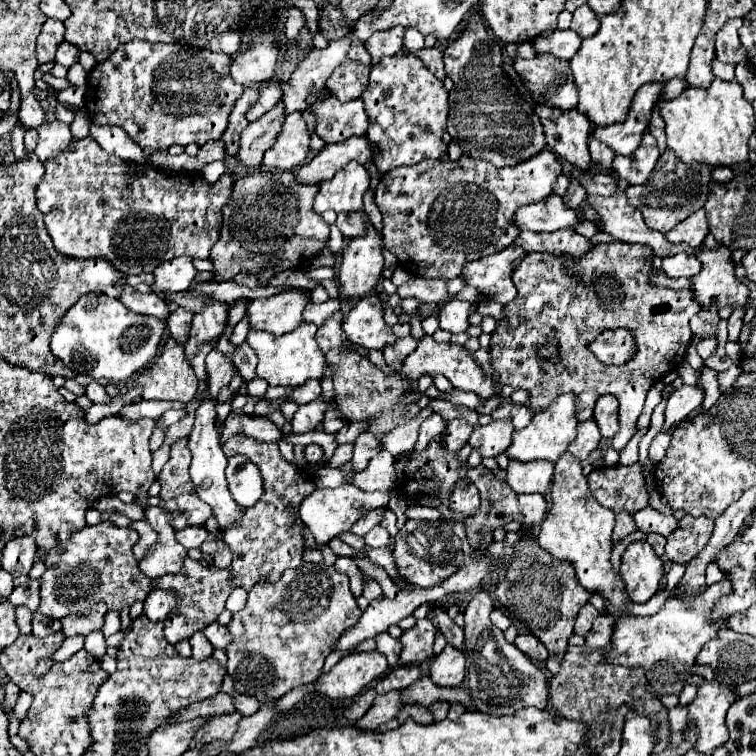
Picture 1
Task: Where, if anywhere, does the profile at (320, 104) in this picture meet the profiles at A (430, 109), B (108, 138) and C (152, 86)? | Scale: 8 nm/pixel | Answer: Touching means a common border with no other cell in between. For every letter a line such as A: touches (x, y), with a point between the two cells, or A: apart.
A: touches (367, 115)
B: apart
C: apart

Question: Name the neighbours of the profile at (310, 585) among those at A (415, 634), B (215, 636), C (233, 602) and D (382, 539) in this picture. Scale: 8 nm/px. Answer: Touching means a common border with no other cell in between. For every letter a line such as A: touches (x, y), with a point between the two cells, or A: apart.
A: apart
B: touches (231, 637)
C: touches (244, 605)
D: apart

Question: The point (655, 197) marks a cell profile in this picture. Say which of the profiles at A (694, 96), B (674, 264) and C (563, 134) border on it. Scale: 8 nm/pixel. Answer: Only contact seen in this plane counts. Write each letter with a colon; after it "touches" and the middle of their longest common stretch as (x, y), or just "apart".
A: touches (687, 163)
B: apart
C: apart

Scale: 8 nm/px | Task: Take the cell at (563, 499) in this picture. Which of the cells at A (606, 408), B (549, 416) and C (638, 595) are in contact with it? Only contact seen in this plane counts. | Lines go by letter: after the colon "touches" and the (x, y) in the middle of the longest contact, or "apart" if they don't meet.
A: apart
B: touches (561, 456)
C: touches (625, 586)

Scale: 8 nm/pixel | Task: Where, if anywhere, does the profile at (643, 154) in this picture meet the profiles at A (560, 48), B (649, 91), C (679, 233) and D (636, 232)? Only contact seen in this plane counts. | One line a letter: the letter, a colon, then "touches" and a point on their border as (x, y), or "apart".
A: apart
B: touches (634, 149)
C: apart
D: touches (626, 181)

